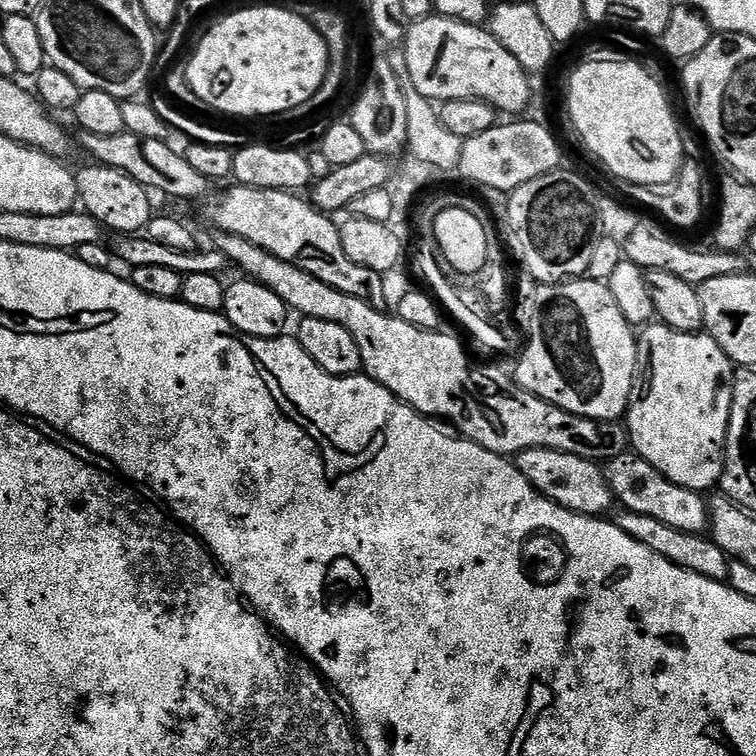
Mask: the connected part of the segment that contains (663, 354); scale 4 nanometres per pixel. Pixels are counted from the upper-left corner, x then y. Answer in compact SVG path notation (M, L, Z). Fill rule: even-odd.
M659 322L649 323L639 329L636 338L636 377L632 383L632 393L628 399L626 413L626 427L631 447L635 455L641 456L654 470L658 470L670 482L688 488L692 492L707 493L707 488L716 488L720 483L720 476L724 472L724 445L728 439L728 423L732 409L732 381L734 379L734 365L732 359L718 346L714 337L700 332L679 332L670 326Z

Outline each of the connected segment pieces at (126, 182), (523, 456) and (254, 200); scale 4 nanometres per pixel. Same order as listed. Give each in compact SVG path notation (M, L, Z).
M88 162L81 172L75 173L75 177L79 207L93 216L100 223L101 229L108 231L109 228L115 234L140 234L147 229L154 215L151 200L153 197L149 189L134 182L130 174L105 164Z
M527 448L515 457L514 463L536 491L566 510L581 512L584 516L603 517L607 513L604 511L614 504L612 487L604 477L603 467L595 460L562 454L549 448Z
M232 186L232 189L221 198L217 204L208 208L208 220L214 227L220 228L221 233L229 232L238 238L244 238L246 242L252 242L254 246L260 246L274 258L282 258L298 270L306 270L306 274L314 274L318 282L326 282L326 286L334 286L334 290L342 290L342 294L354 294L358 298L367 300L375 308L383 309L384 284L381 273L374 270L366 270L366 266L358 266L346 258L346 250L342 250L342 238L337 221L331 215L325 214L319 208L313 206L307 199L290 192L275 192L274 190L262 190L261 188L246 188Z

